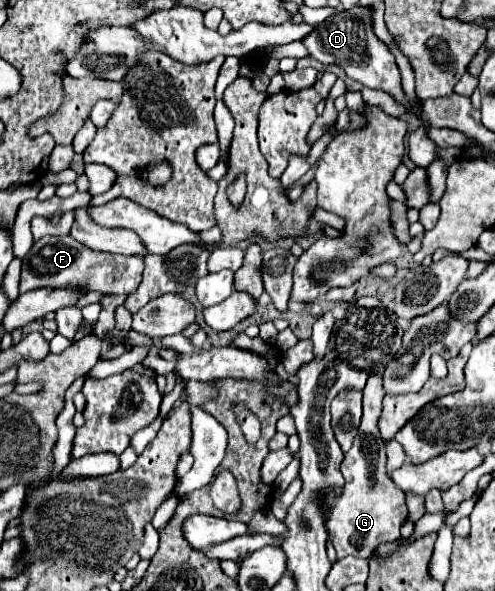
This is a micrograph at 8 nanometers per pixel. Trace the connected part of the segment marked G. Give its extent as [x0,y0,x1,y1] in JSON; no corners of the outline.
[324,373,408,559]

